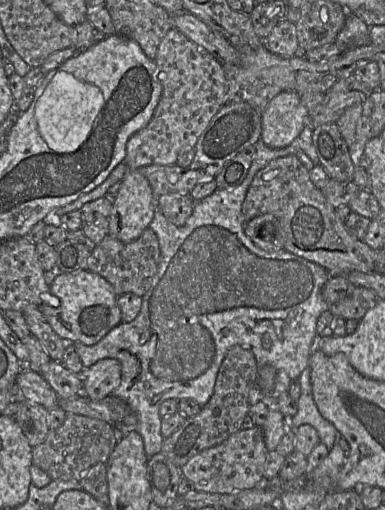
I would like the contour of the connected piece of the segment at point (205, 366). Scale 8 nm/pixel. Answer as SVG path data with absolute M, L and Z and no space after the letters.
M260 139L255 149L244 181L233 188L218 188L197 201L192 215L183 226L170 223L156 207L149 227L159 240L159 269L150 288L142 296L139 314L131 322L119 323L93 345L72 343L84 368L104 358L114 358L120 362L121 382L113 394L128 404L135 416L135 423L116 425L114 428L119 439L131 431L137 431L143 439L147 458L162 450L161 403L167 399L191 399L204 406L213 394L220 365L231 347L239 345L251 350L258 370L265 365L276 369L275 386L270 396L263 394L257 385L252 387L249 394L250 405L263 400L270 408L275 406L274 399L287 392L291 384L297 381L308 367L311 354L317 349L317 319L330 309L322 296L322 287L330 278L329 272L319 264L285 249L268 252L256 246L245 233L242 213L246 193L255 175L272 160L296 154L297 141L284 148L272 148Z

